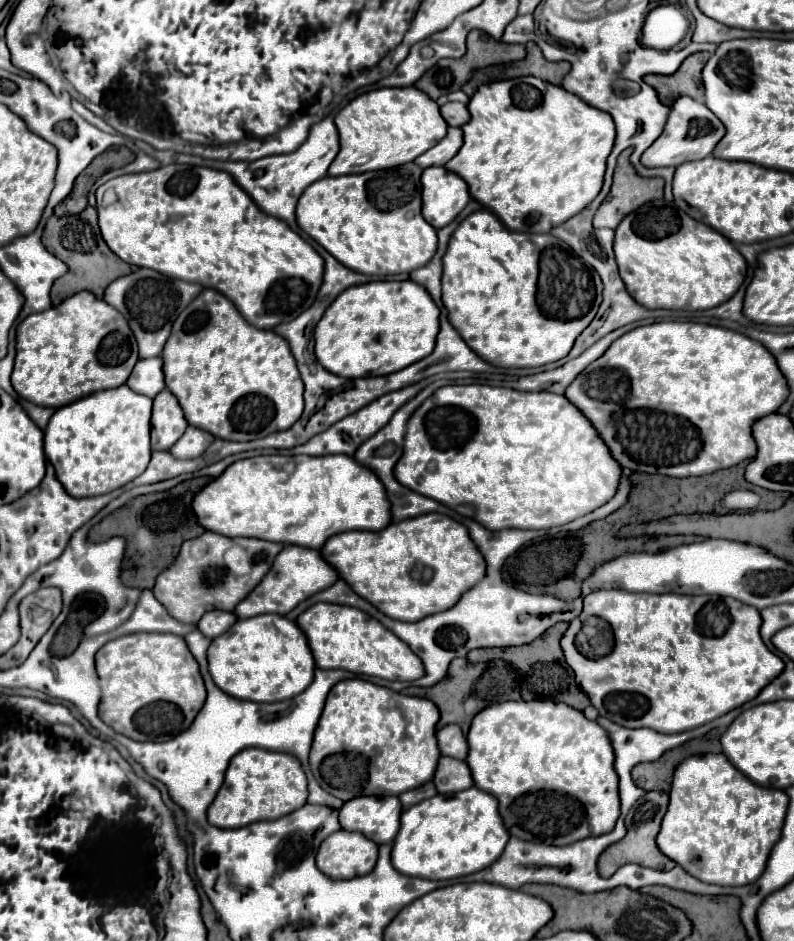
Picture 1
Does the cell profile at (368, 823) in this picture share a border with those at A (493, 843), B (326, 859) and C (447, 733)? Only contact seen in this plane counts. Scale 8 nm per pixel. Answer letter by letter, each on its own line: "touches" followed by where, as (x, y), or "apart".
A: touches (398, 829)
B: touches (362, 834)
C: apart

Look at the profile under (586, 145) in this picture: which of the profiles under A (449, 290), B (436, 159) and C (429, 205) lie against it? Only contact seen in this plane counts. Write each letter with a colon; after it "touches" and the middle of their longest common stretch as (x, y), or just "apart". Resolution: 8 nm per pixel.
A: touches (512, 229)
B: touches (459, 148)
C: touches (461, 179)

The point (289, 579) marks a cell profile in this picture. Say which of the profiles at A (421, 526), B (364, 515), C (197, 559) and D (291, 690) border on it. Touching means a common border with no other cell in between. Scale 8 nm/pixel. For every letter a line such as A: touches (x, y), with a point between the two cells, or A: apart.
A: touches (329, 564)
B: touches (303, 546)
C: touches (261, 578)
D: touches (261, 613)

